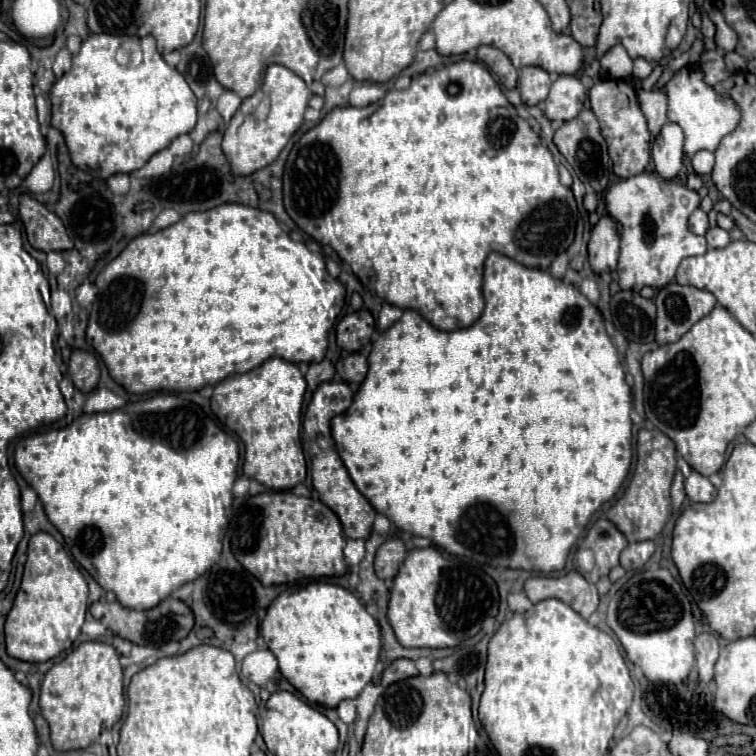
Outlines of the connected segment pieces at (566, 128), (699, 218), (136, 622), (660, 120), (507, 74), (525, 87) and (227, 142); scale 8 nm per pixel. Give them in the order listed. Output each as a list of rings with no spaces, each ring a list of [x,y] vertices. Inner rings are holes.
[[[581,110],[577,118],[563,122],[563,126],[555,132],[553,142],[559,148],[559,152],[567,158],[567,162],[573,166],[573,170],[581,182],[589,184],[597,194],[601,194],[609,186],[611,164],[609,164],[609,156],[607,156],[607,144],[601,136],[599,122],[591,110]]]
[[[697,208],[691,216],[689,216],[689,230],[697,236],[703,236],[707,230],[709,230],[709,222],[707,222],[707,214]]]
[[[173,596],[165,598],[161,604],[157,604],[151,610],[133,610],[133,608],[125,608],[121,606],[117,600],[115,602],[105,602],[105,600],[97,600],[91,604],[91,614],[101,620],[107,628],[111,628],[115,634],[119,634],[121,638],[133,642],[133,644],[141,644],[141,646],[163,646],[169,640],[183,640],[191,628],[195,626],[195,616],[193,610],[183,602],[177,600]]]
[[[639,90],[637,96],[639,96],[639,106],[647,118],[651,138],[655,140],[663,124],[667,122],[667,96],[663,96],[661,90],[653,90],[653,92]]]
[[[479,46],[477,48],[477,56],[481,62],[485,62],[499,78],[499,82],[505,88],[515,88],[517,84],[517,70],[511,64],[511,60],[495,46]]]
[[[525,66],[519,70],[519,94],[525,106],[535,106],[543,102],[549,94],[549,88],[551,78],[547,72],[543,72],[543,68]]]
[[[271,64],[265,72],[261,88],[253,96],[243,100],[241,108],[235,112],[229,122],[229,128],[225,130],[223,152],[231,164],[233,174],[249,176],[269,166],[279,156],[287,140],[301,126],[309,98],[311,92],[303,78],[299,78],[295,72],[281,64]]]

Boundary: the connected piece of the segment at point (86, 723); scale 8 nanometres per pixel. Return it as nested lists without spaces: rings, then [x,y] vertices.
[[[83,642],[71,654],[67,654],[59,664],[55,664],[41,684],[39,698],[41,714],[49,722],[51,742],[55,750],[79,750],[93,744],[103,728],[111,728],[123,716],[125,696],[123,696],[123,666],[119,664],[117,650],[107,642]]]

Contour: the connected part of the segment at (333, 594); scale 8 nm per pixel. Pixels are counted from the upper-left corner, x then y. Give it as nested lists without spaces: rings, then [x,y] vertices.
[[[309,582],[283,590],[267,608],[261,636],[279,660],[281,674],[309,702],[337,708],[345,698],[357,698],[373,678],[381,652],[381,632],[373,616],[349,590]]]

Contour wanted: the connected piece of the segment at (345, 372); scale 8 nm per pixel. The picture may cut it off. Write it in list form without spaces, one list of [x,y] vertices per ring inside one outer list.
[[[361,352],[347,354],[337,362],[337,376],[347,384],[361,384],[367,374],[367,358]]]

